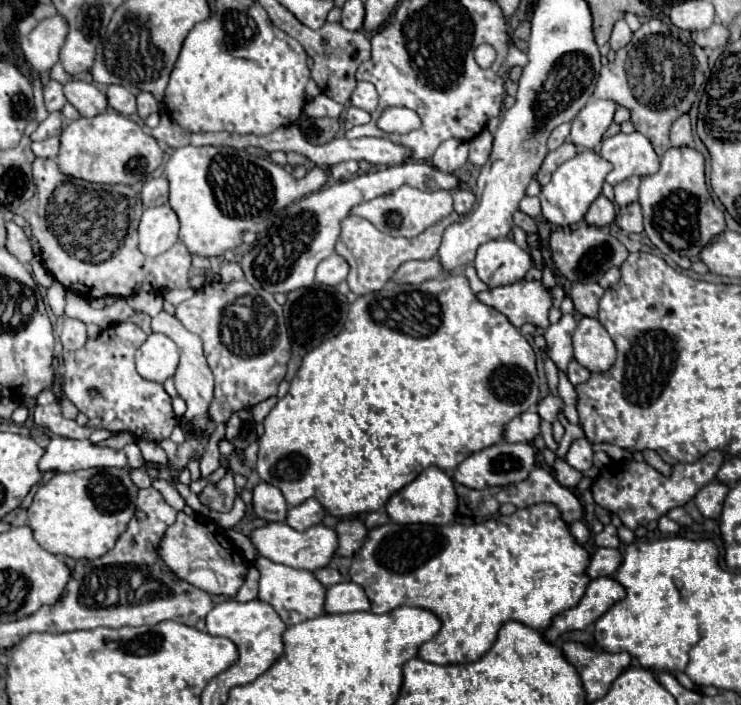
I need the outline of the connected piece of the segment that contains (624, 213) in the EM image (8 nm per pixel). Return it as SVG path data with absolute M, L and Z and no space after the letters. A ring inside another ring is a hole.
M639 202L623 206L619 210L619 216L615 218L615 224L627 234L641 234L643 232L643 216L641 216Z

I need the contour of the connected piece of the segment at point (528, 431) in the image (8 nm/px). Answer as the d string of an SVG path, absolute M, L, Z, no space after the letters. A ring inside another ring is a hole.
M523 412L509 420L503 430L503 438L507 442L533 442L539 434L539 414L537 412Z

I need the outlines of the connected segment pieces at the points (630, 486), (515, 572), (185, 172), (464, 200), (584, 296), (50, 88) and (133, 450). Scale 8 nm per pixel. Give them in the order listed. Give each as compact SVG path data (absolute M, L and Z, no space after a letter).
M719 450L707 452L701 460L693 464L675 464L669 476L663 476L647 462L641 462L641 482L639 482L639 468L637 468L639 464L631 460L625 464L625 474L617 472L615 476L601 476L599 472L591 490L595 502L601 508L609 510L611 514L617 514L627 528L635 530L639 526L647 526L651 520L661 518L675 506L685 506L705 484L715 480L721 464L723 464L723 454Z
M533 504L533 506L527 506L527 508L519 508L515 510L511 516L495 516L495 518L489 518L489 520L483 520L479 524L471 524L471 526L465 526L465 524L445 524L445 526L429 526L429 524L395 524L395 522L387 522L379 528L373 528L369 530L369 536L363 544L363 548L353 556L353 564L351 564L351 570L349 570L349 578L363 586L363 590L367 592L369 600L371 600L371 612L375 614L385 614L385 610L395 610L399 606L419 606L419 608L427 608L431 612L435 612L439 618L441 618L441 632L425 642L421 648L419 648L419 658L421 660L427 660L427 662L433 662L433 664L465 664L465 662L475 662L479 660L487 648L491 648L491 644L495 642L495 636L497 636L497 630L507 622L507 620L517 620L521 624L527 624L535 630L541 630L545 632L553 618L557 614L561 614L563 610L569 610L573 608L575 604L579 604L579 600L583 598L585 590L587 590L587 584L591 582L589 576L587 576L587 564L589 564L589 552L577 544L577 540L573 538L571 530L569 530L569 524L561 518L561 512L555 504Z
M183 146L177 148L165 164L169 180L169 204L175 210L181 230L179 240L191 254L219 256L241 244L245 230L261 232L273 210L287 208L297 198L319 190L327 182L327 172L313 168L305 178L295 180L283 166L269 158L257 158L245 150L229 146Z
M459 188L453 192L453 202L455 202L455 212L457 214L467 214L475 202L475 194L467 188Z
M573 284L571 286L571 300L575 302L575 310L581 316L597 318L597 304L603 296L603 288L599 284Z
M49 80L43 88L43 100L45 100L45 108L47 112L55 112L55 110L61 110L63 104L67 102L65 96L63 96L63 86L55 80Z
M127 444L123 450L125 450L125 454L127 454L127 460L129 460L129 466L131 466L131 468L141 468L141 466L145 464L145 460L143 460L141 450L139 450L137 444Z

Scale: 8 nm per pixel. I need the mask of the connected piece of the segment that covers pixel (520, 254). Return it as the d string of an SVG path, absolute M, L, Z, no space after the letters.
M499 238L483 244L475 256L477 276L491 288L523 280L531 268L531 258L513 240Z

